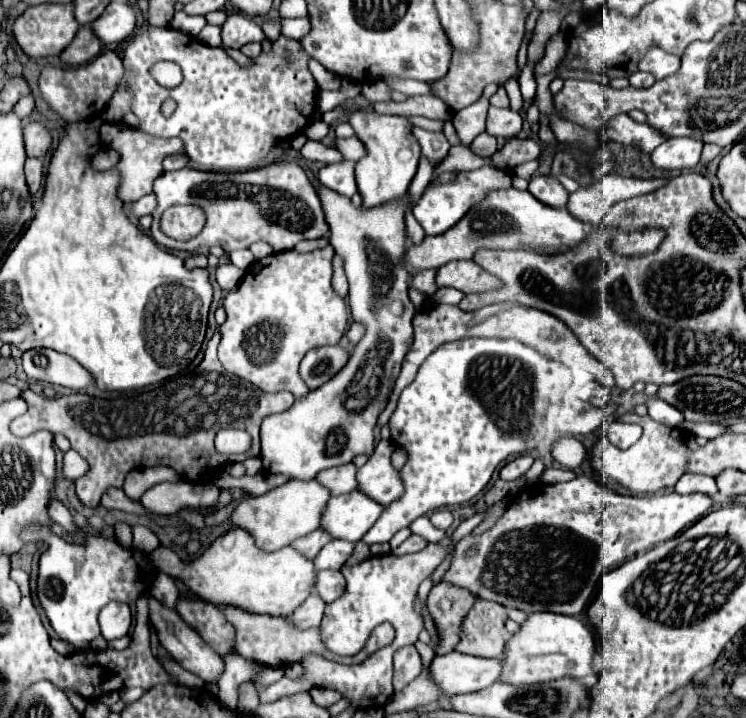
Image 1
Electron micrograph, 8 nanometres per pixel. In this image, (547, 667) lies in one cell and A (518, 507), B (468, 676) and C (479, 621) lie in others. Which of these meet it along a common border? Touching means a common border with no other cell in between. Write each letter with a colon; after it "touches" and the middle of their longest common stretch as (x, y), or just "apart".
A: touches (555, 612)
B: touches (500, 670)
C: touches (504, 648)

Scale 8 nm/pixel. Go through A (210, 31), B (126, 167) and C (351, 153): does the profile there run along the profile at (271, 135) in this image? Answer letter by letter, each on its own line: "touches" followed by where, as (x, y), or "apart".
A: touches (206, 44)
B: touches (168, 137)
C: apart

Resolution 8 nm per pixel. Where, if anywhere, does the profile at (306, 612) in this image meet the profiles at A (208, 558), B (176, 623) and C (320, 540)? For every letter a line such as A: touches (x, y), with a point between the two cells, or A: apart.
A: touches (300, 604)
B: apart
C: apart

